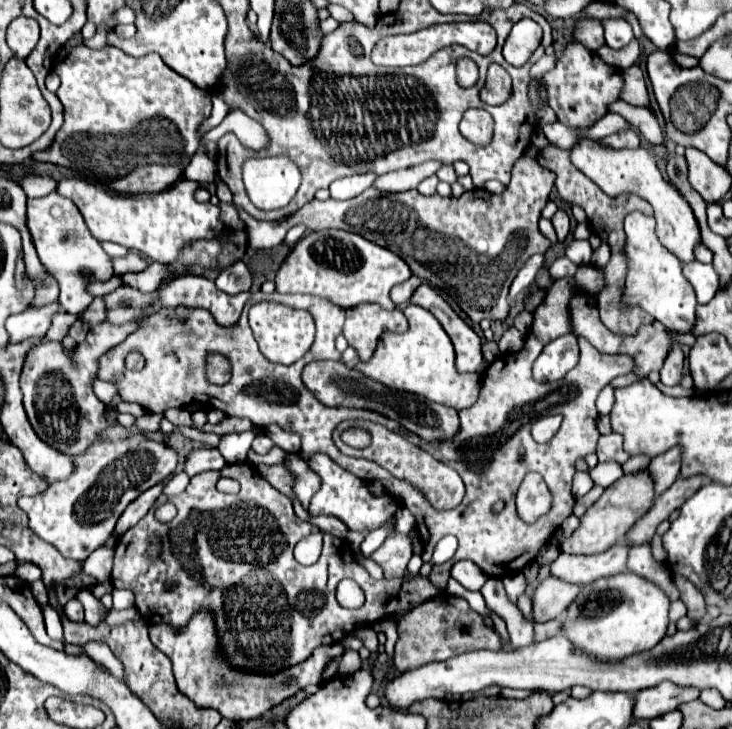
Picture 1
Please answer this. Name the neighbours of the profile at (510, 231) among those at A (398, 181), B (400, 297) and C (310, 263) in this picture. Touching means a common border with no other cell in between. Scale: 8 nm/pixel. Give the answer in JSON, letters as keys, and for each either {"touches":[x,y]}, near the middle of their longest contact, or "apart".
{"A":{"touches":[392,192]},"B":{"touches":[418,277]},"C":{"touches":[368,240]}}

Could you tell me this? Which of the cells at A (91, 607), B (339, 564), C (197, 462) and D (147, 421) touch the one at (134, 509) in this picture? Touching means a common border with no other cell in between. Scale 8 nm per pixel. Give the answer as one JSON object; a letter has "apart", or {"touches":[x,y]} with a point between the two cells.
{"A":"apart","B":{"touches":[141,517]},"C":"apart","D":"apart"}

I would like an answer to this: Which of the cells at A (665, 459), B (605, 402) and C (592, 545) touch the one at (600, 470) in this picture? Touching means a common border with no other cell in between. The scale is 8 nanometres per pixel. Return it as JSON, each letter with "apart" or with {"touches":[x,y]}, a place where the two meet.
{"A":"apart","B":"apart","C":{"touches":[615,481]}}

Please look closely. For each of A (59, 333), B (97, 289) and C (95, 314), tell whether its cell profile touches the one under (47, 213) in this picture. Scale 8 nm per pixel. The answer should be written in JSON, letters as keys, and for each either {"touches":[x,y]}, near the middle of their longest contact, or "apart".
{"A":{"touches":[70,314]},"B":{"touches":[96,281]},"C":{"touches":[87,308]}}

